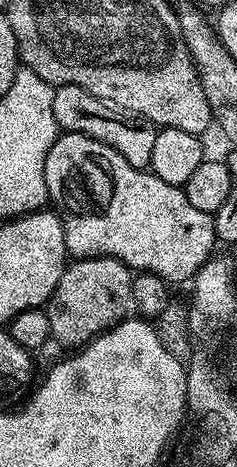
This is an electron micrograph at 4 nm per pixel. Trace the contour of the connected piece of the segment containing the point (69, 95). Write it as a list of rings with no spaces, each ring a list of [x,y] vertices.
[[[55,86],[54,119],[57,126],[65,133],[81,133],[90,139],[98,139],[102,143],[114,147],[114,151],[118,151],[118,155],[122,155],[122,159],[126,159],[126,163],[130,163],[134,167],[148,169],[152,164],[157,126],[109,105],[108,102],[90,95],[90,91],[82,91],[82,87]]]

